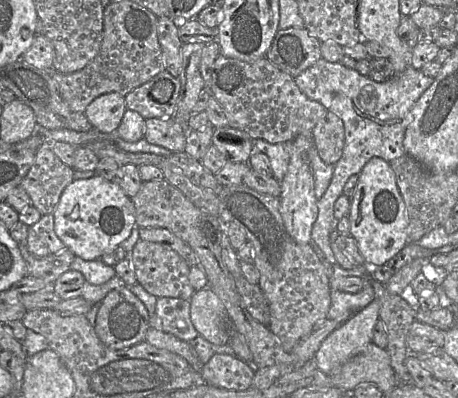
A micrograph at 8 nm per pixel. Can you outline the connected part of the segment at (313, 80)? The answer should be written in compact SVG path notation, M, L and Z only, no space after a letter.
M321 57L312 66L297 75L294 80L298 88L309 99L322 104L328 111L336 114L344 124L345 144L343 153L334 165L325 163L320 158L314 145L307 151L307 161L314 176L315 196L318 199L318 216L312 226L311 232L312 242L322 250L328 263L334 265L337 262L330 244L330 234L336 228L334 203L343 194L343 188L348 179L352 175L359 175L365 164L372 157L380 157L390 162L406 155L403 140L405 130L410 122L411 110L420 96L434 82L434 78L426 76L421 70L417 70L409 65L403 72L395 74L383 83L378 83L367 76L361 75L355 69L345 67L340 62L331 63Z

